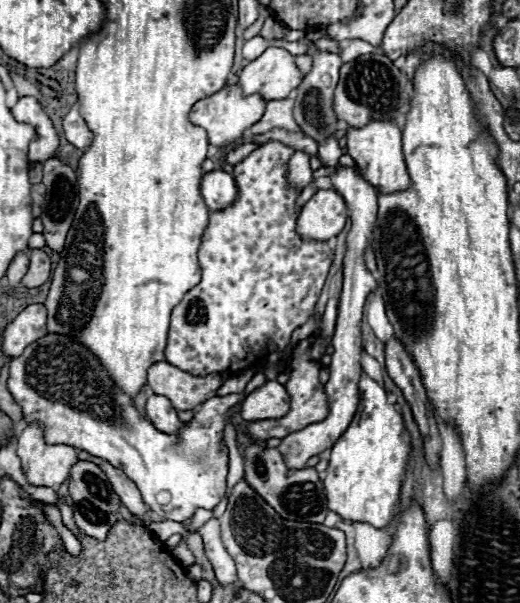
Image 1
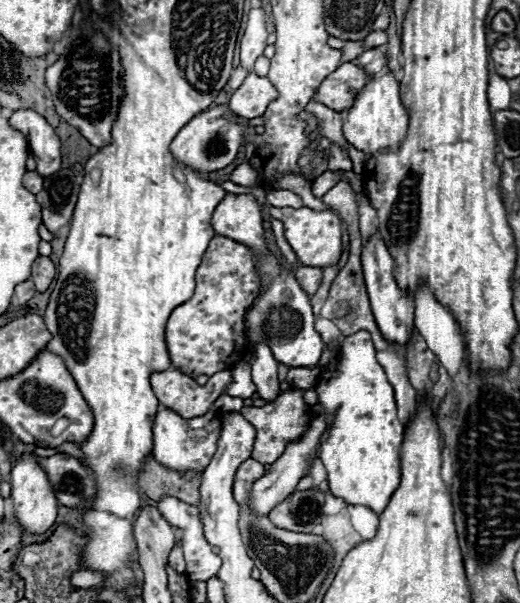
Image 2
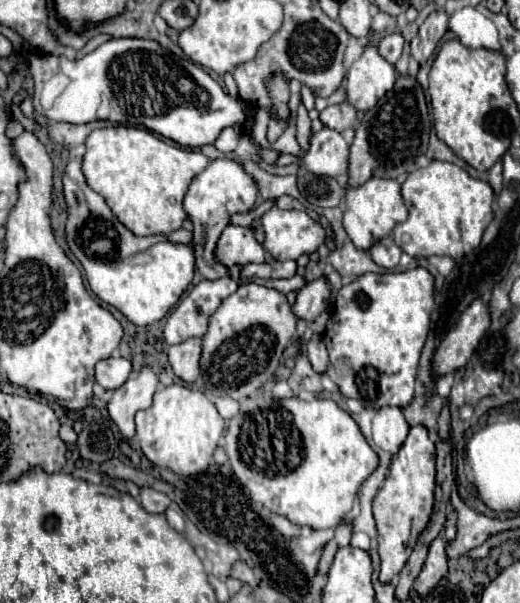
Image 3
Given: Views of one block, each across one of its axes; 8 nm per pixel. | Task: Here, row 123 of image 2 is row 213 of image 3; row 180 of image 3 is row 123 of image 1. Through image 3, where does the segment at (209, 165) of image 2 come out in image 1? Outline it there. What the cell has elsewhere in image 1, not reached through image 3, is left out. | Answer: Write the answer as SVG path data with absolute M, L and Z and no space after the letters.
M234 84L234 86L226 86L226 88L218 90L216 94L196 102L192 112L190 112L190 122L208 132L208 140L212 146L232 148L232 146L238 146L242 142L242 132L248 130L252 124L256 124L262 118L264 106L266 106L266 102L258 94L244 98L240 86Z

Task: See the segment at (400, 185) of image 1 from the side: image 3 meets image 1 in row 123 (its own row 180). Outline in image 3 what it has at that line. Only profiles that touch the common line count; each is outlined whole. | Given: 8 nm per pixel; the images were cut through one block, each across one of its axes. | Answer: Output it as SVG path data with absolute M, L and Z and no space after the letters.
M370 178L356 190L346 188L346 204L348 210L344 212L344 230L354 246L358 246L358 250L370 250L370 246L378 242L378 238L390 236L394 226L408 218L408 210L400 196L400 186L390 178Z

